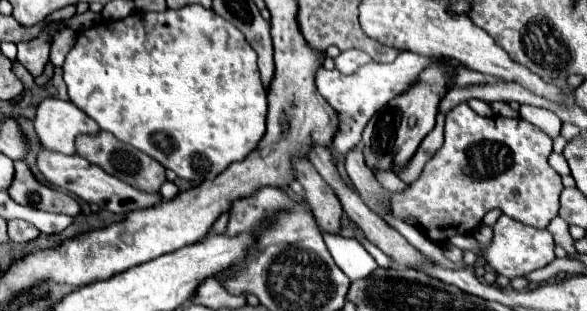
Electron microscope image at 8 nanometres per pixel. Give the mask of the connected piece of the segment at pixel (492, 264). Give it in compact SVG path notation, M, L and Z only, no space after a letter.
M504 214L498 218L498 222L494 224L492 230L494 230L492 242L485 248L482 248L471 235L456 235L450 238L447 244L480 254L486 260L486 266L488 268L492 268L496 274L502 274L506 278L526 276L528 272L538 270L538 268L544 268L546 264L550 264L556 258L554 256L554 246L552 246L554 240L552 240L552 234L548 230L540 230L540 228L526 226L526 224L516 222L516 220L512 220L512 218L504 216Z

